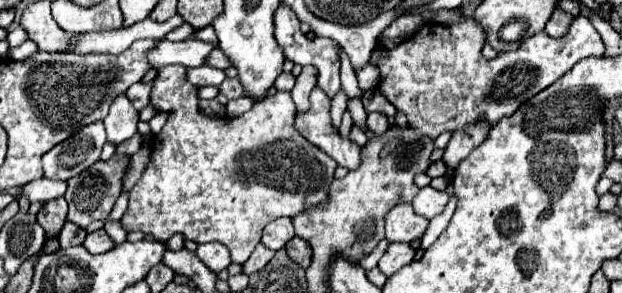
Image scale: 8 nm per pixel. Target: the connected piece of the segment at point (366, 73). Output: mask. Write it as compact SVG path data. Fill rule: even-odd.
M368 62L364 68L360 68L356 72L356 78L358 78L358 84L362 90L372 90L378 84L378 68L372 62Z

